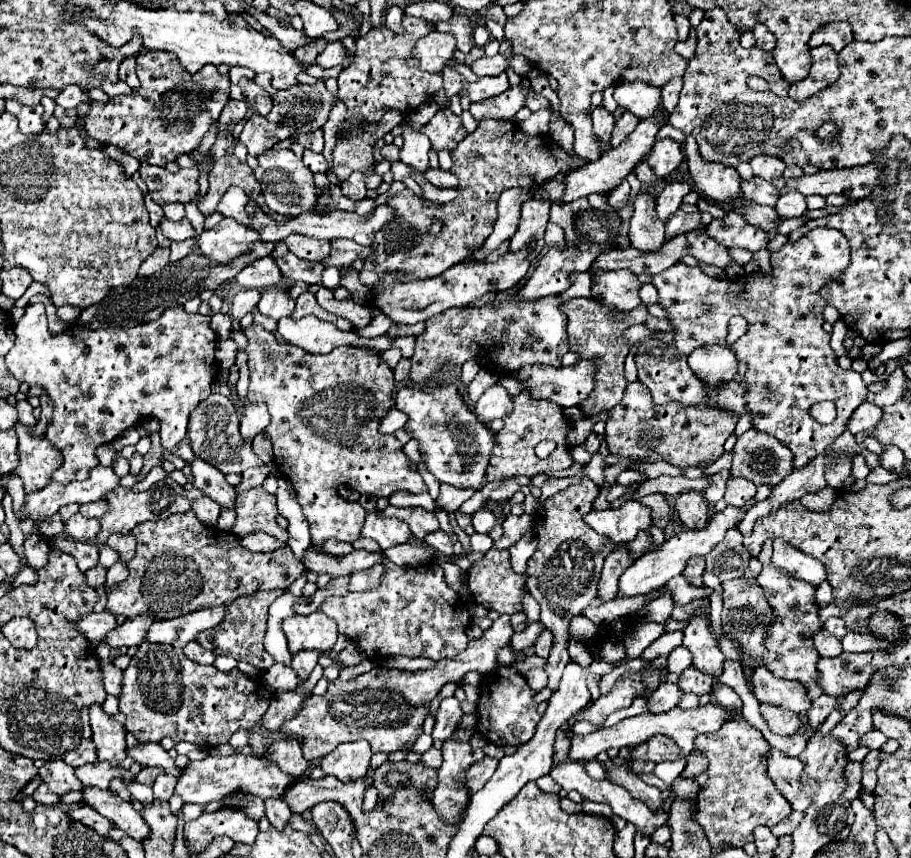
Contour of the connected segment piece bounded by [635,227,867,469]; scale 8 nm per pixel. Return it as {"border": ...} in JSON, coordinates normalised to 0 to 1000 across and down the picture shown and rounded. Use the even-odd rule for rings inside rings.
{"border":[[[897,265],[890,267],[884,276],[879,276],[873,283],[862,283],[853,295],[846,297],[849,321],[846,323],[809,323],[809,325],[780,325],[774,321],[767,311],[754,311],[752,307],[741,307],[739,311],[730,314],[728,318],[717,321],[715,330],[723,339],[723,355],[728,355],[734,365],[734,374],[741,379],[741,395],[737,407],[728,407],[728,414],[712,416],[710,411],[699,411],[697,423],[701,430],[701,444],[708,446],[717,460],[717,470],[728,472],[732,467],[745,467],[750,472],[765,472],[769,467],[783,470],[796,477],[807,479],[809,484],[827,481],[827,498],[833,502],[840,502],[849,509],[853,509],[857,516],[862,516],[870,526],[870,542],[875,547],[884,544],[892,533],[897,533],[901,526],[906,526],[928,500],[936,484],[936,479],[950,467],[952,463],[952,449],[947,446],[945,437],[936,430],[923,430],[919,425],[919,416],[914,407],[910,404],[910,388],[903,386],[903,358],[908,355],[906,348],[901,348],[901,337],[914,328],[921,325],[921,321],[930,314],[934,307],[934,288],[928,274],[919,267],[910,265]],[[816,367],[822,376],[820,388],[809,395],[807,400],[798,400],[798,376],[800,369]],[[772,402],[794,402],[800,404],[809,418],[818,421],[822,428],[822,435],[818,439],[811,439],[800,444],[800,449],[791,453],[783,453],[772,449],[763,439],[763,435],[754,425],[756,411],[761,411],[763,404]],[[897,467],[914,467],[919,474],[919,486],[912,495],[897,493],[888,477]]]}

